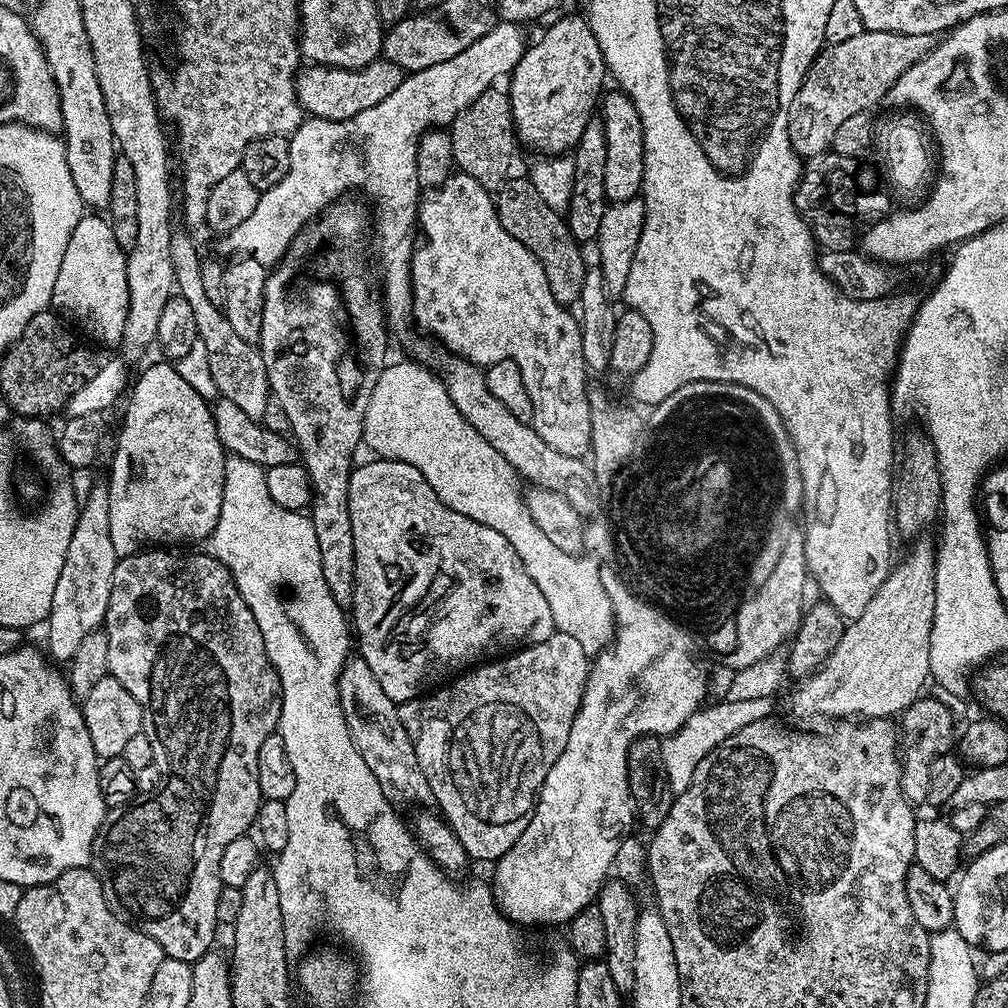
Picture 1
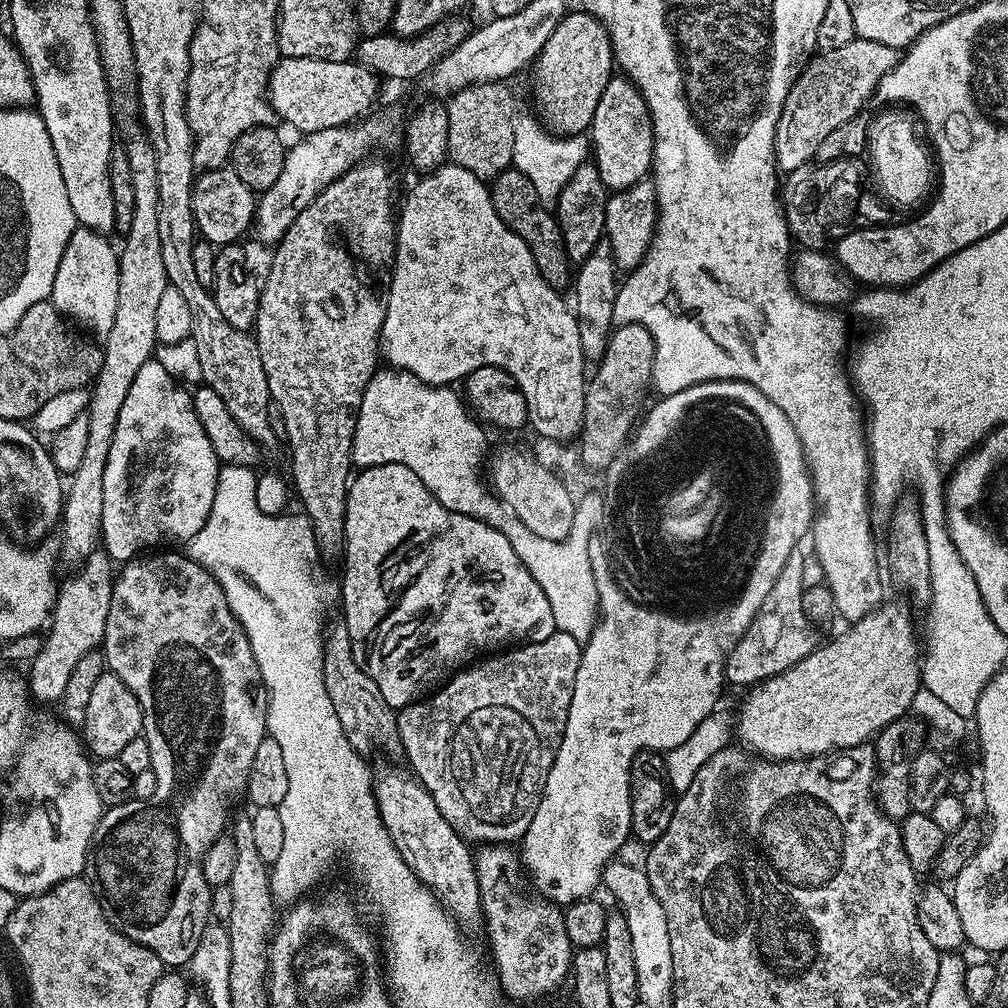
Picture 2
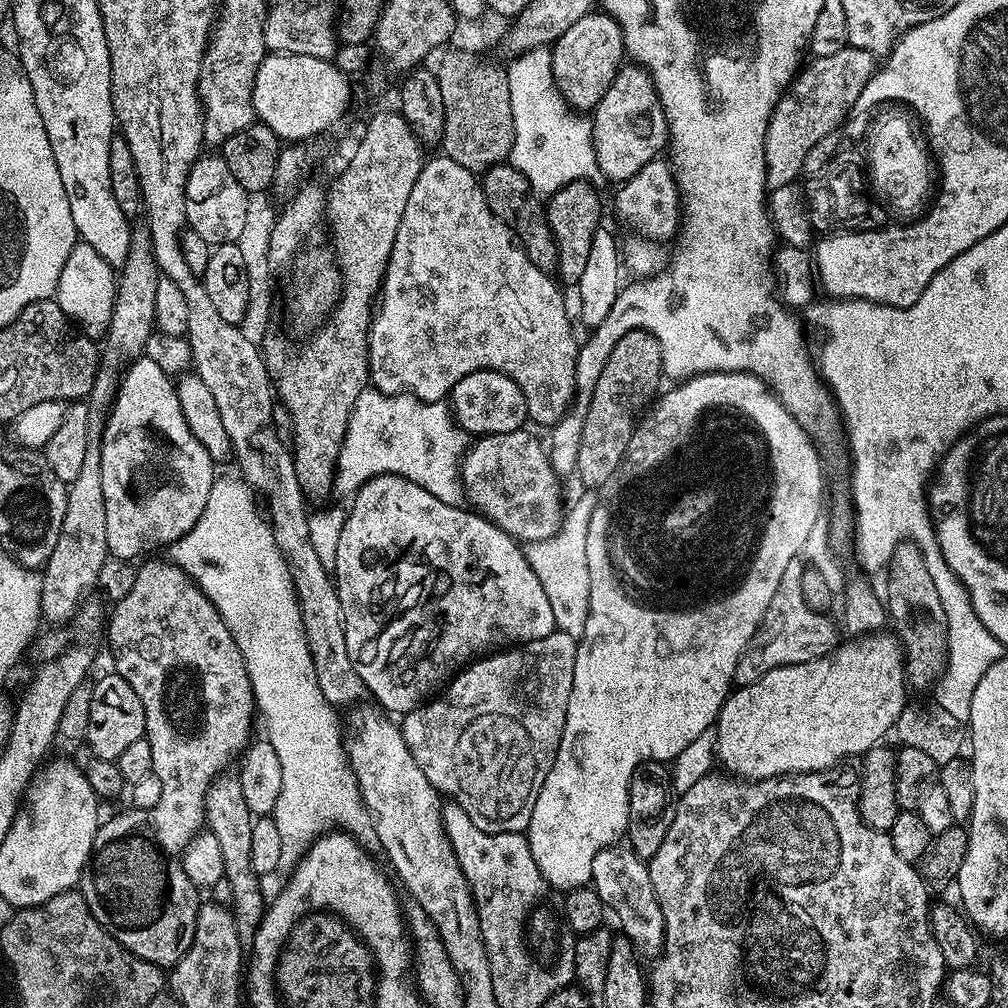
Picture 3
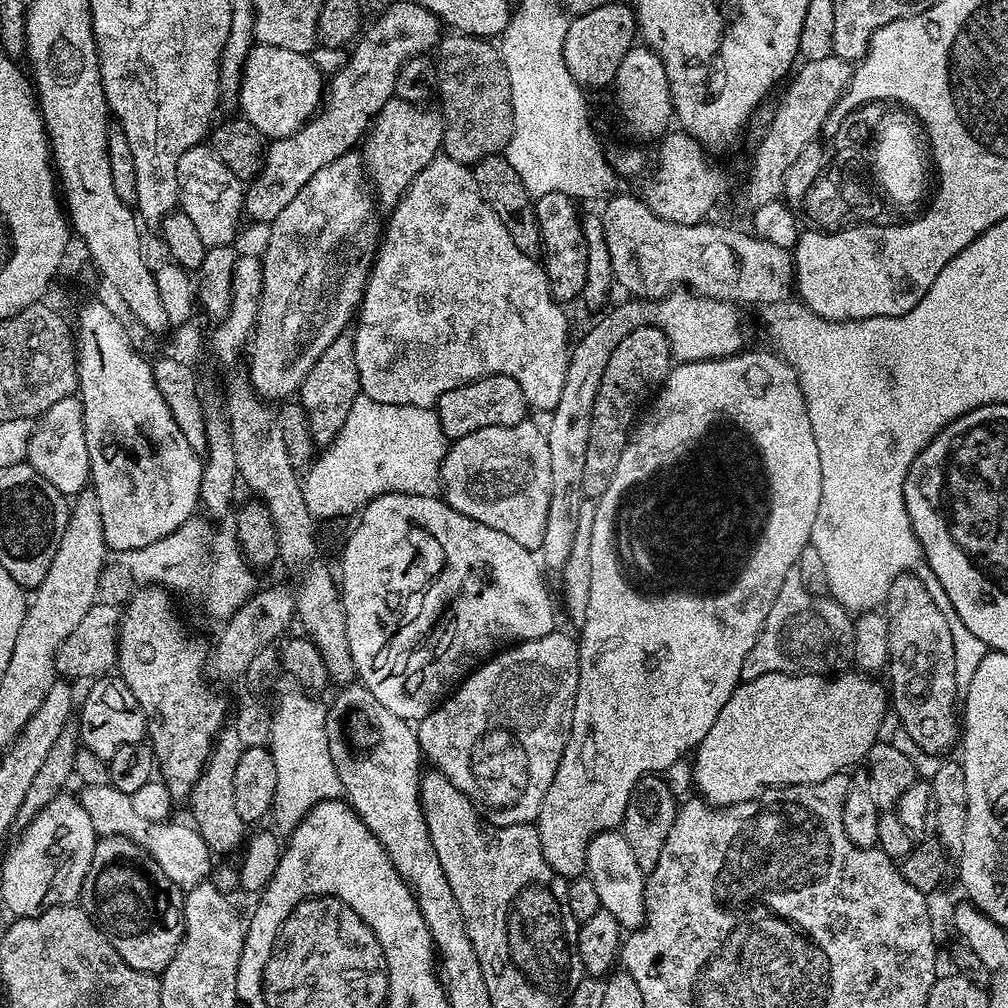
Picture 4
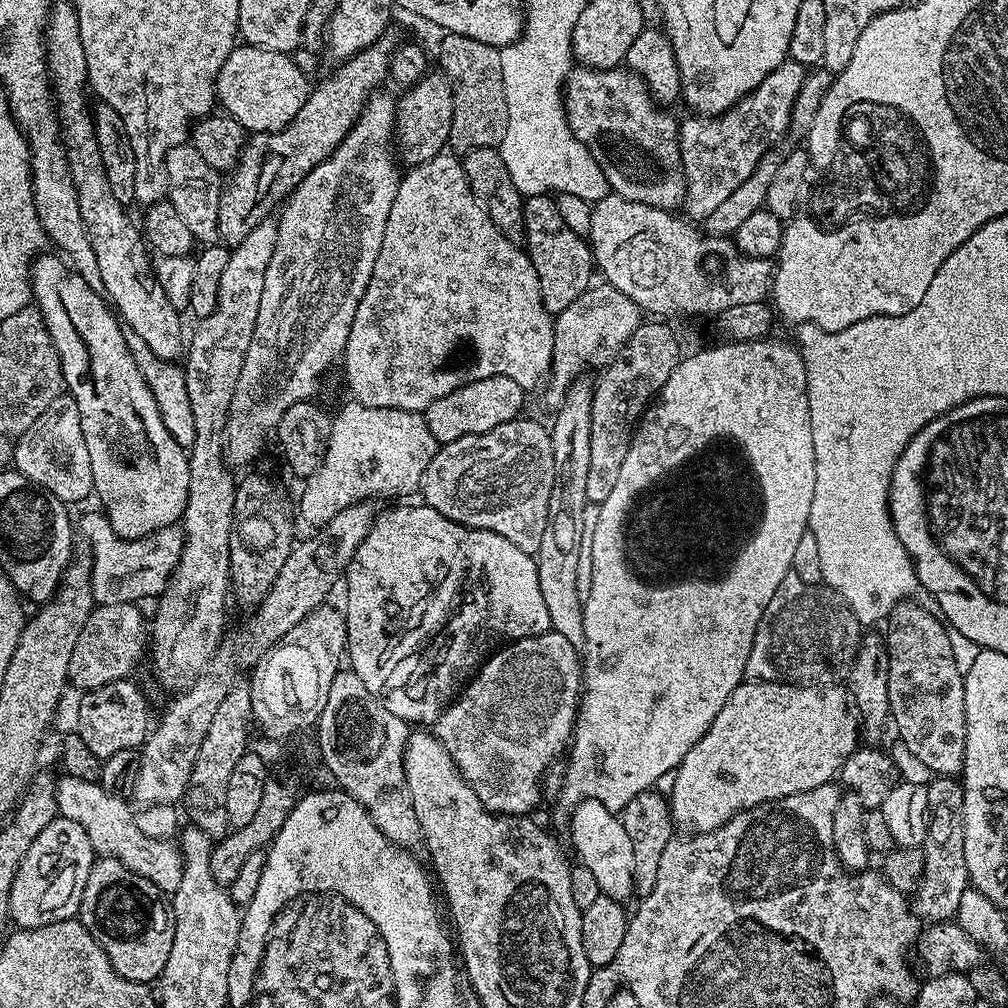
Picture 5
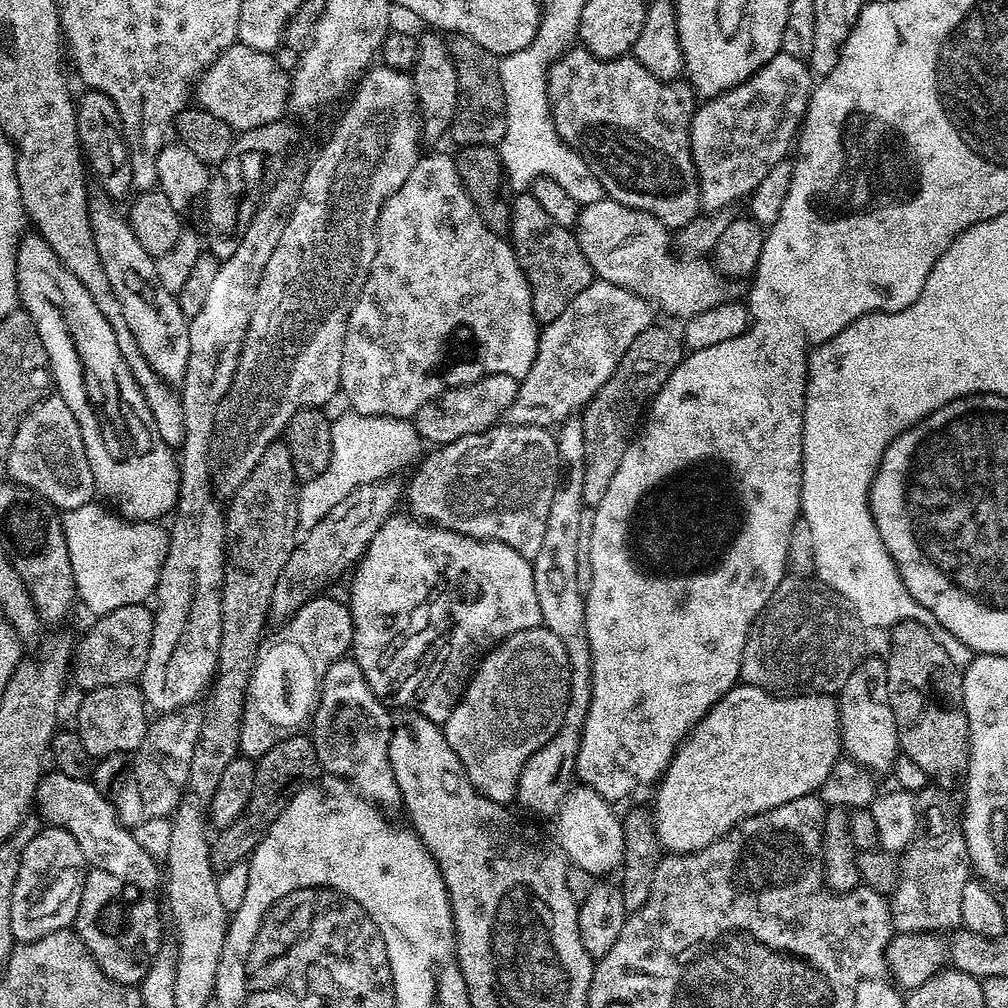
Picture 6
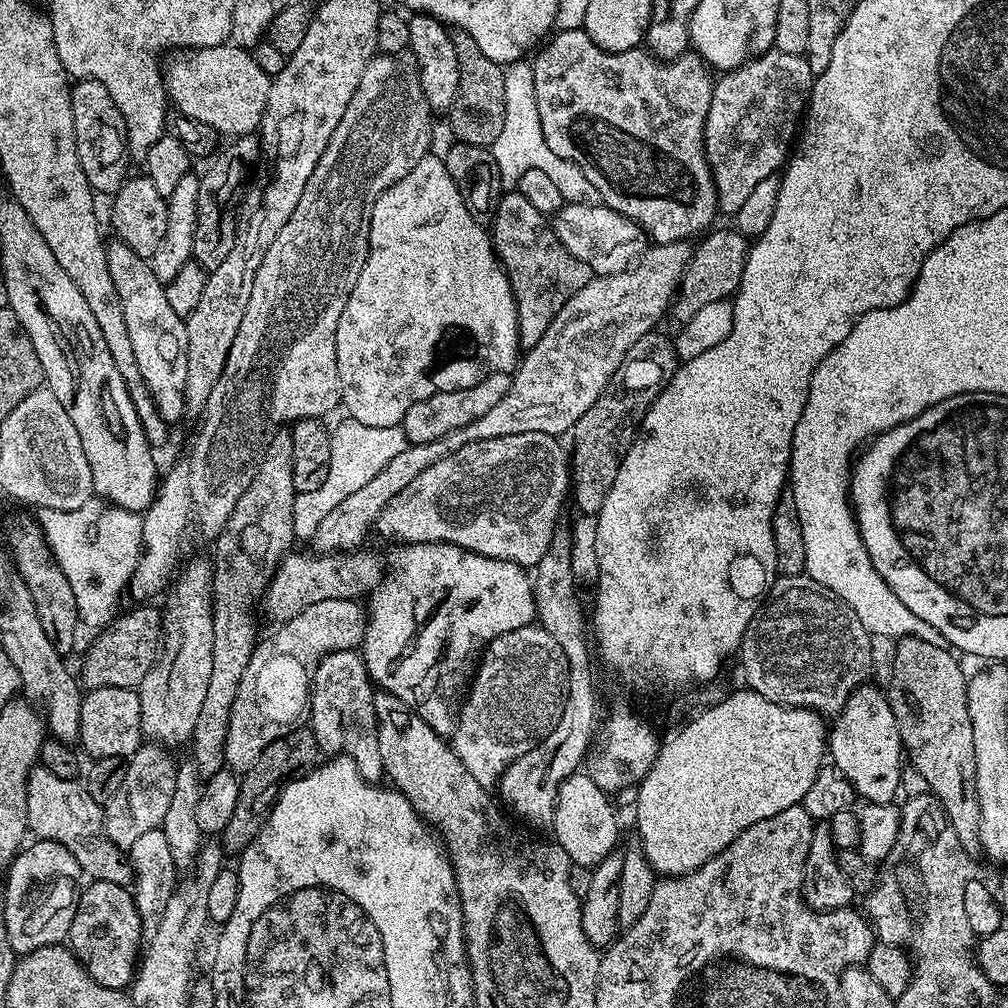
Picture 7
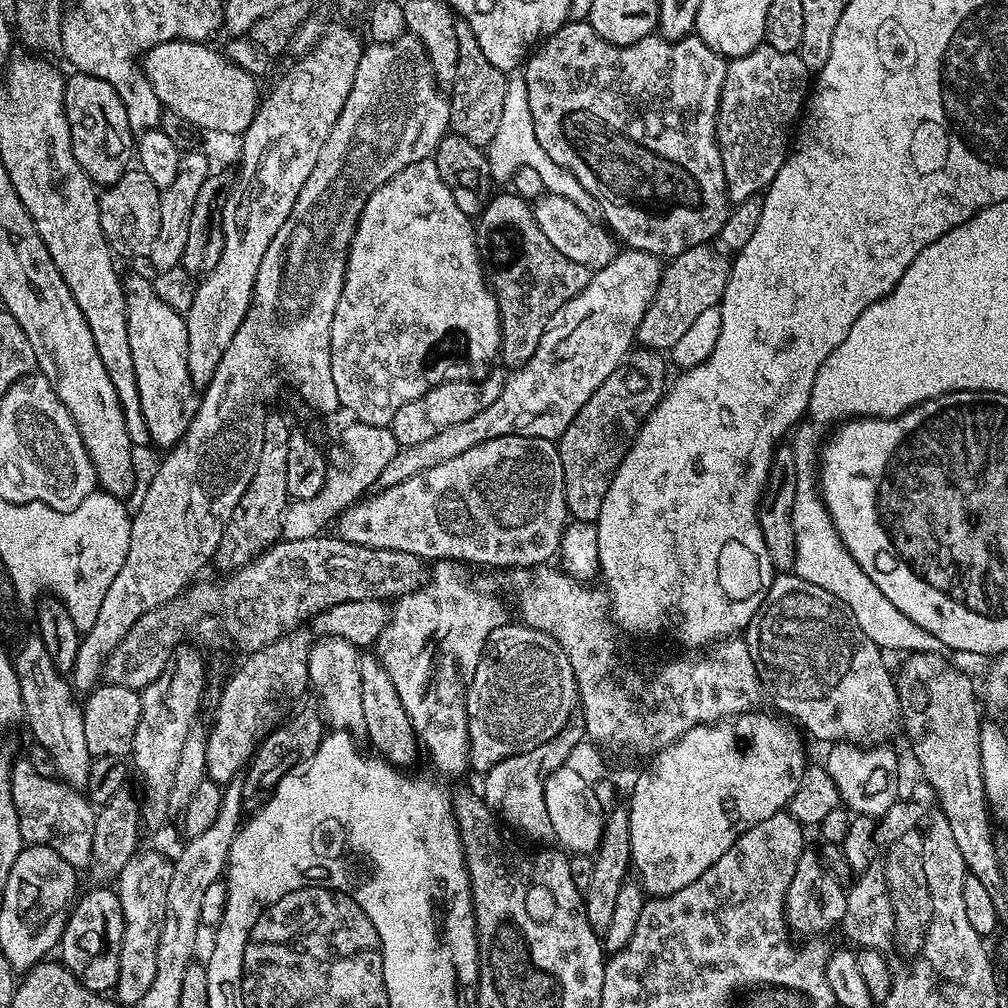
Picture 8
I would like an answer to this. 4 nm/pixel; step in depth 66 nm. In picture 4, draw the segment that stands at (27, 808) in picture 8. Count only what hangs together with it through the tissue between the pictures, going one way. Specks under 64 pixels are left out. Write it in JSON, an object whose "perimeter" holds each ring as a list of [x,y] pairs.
{"perimeter":[[[109,783],[93,788],[85,787],[83,791],[84,793],[79,793],[78,799],[86,814],[90,816],[97,837],[124,836],[132,840],[158,864],[169,882],[181,890],[193,888],[209,879],[209,873],[214,865],[214,856],[208,850],[208,843],[202,839],[195,827],[187,823],[186,825],[172,824],[173,822],[155,824],[142,819],[134,811],[132,797],[122,794],[122,790],[112,787]]]}

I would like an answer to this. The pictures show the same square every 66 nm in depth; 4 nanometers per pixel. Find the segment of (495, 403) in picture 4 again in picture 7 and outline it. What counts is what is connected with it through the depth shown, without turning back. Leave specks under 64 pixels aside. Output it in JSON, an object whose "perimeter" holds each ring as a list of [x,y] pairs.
{"perimeter":[[[494,371],[484,375],[488,376],[482,377],[477,384],[472,384],[469,388],[452,388],[449,392],[438,390],[422,402],[414,402],[414,406],[406,410],[402,421],[404,436],[409,444],[421,444],[434,438],[442,438],[442,434],[450,434],[450,430],[458,430],[462,426],[470,426],[470,422],[482,418],[482,414],[494,410],[494,406],[498,406],[498,402],[506,398],[512,385],[512,376],[506,372]]]}

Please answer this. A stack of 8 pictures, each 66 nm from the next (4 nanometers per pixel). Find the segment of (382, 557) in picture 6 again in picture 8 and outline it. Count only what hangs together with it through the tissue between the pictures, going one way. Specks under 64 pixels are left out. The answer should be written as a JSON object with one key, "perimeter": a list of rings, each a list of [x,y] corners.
{"perimeter":[[[437,560],[433,568],[436,569],[433,572],[431,569],[426,583],[417,592],[401,596],[391,605],[388,624],[380,635],[380,640],[385,643],[382,659],[385,670],[392,673],[392,681],[423,751],[425,748],[432,755],[432,764],[438,771],[456,776],[463,768],[469,767],[468,715],[464,705],[468,685],[474,678],[474,670],[478,670],[478,662],[490,634],[498,626],[509,623],[510,616],[498,597],[479,592],[472,585],[469,569],[463,563]]]}

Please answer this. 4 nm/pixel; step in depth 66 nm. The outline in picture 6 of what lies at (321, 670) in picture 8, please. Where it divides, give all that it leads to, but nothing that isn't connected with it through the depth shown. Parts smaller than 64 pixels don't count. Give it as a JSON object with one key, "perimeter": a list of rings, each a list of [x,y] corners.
{"perimeter":[[[355,659],[332,663],[321,677],[320,702],[310,722],[310,737],[319,767],[325,768],[329,777],[349,781],[361,796],[381,809],[399,809],[402,801],[389,754],[394,718],[374,694],[368,680]]]}

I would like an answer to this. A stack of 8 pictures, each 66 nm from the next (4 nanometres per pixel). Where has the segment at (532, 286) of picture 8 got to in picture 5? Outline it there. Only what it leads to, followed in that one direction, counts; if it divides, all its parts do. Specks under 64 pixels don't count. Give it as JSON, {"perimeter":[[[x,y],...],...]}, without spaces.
{"perimeter":[[[551,195],[530,196],[524,200],[523,247],[534,266],[534,274],[538,274],[542,302],[549,314],[559,314],[566,310],[566,306],[570,306],[570,302],[588,291],[593,283],[594,261],[591,247],[583,235],[566,226]]]}

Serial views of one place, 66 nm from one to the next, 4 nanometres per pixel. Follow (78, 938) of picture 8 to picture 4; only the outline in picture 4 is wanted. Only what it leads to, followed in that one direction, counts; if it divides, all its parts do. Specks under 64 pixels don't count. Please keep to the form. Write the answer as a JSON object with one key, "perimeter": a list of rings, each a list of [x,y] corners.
{"perimeter":[[[120,836],[97,839],[92,865],[80,888],[79,903],[86,915],[98,926],[98,930],[102,930],[110,946],[118,950],[126,966],[153,974],[162,974],[166,966],[170,966],[184,937],[184,898],[185,893],[181,889],[175,886],[164,888],[164,884],[160,884],[160,876],[152,876],[148,868],[136,868],[136,864],[120,864]]]}

